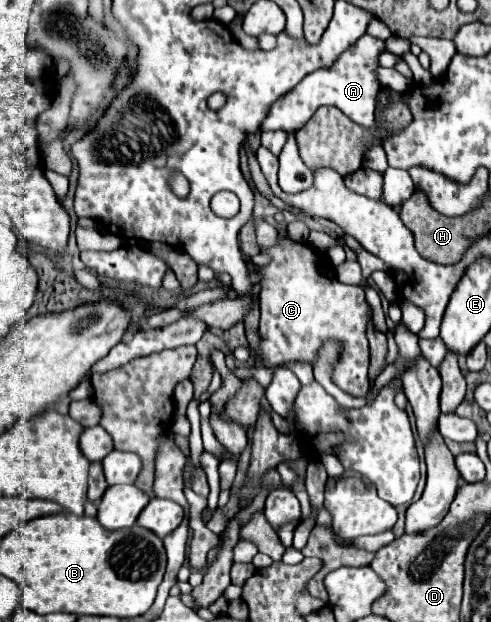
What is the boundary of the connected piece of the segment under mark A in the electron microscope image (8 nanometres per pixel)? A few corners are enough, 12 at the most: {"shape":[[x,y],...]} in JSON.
{"shape":[[364,34],[268,108],[262,130],[296,132],[324,104],[376,124],[384,40]]}

